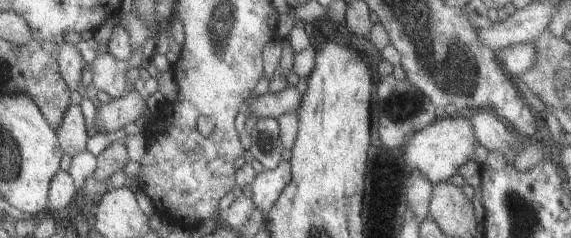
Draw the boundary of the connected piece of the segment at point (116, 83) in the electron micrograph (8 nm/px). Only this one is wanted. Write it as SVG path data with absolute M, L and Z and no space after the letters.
M101 53L91 64L93 86L105 91L112 98L128 96L128 73L131 71L128 61L120 60L112 53Z

